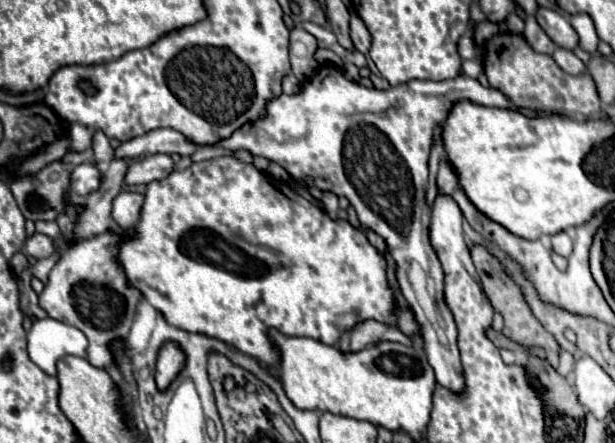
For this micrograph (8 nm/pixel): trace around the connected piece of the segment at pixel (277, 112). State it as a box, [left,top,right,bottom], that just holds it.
[217,66,551,392]

